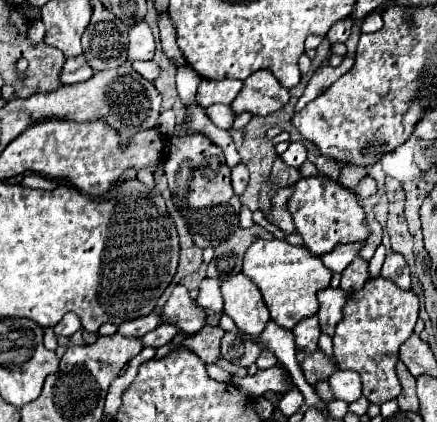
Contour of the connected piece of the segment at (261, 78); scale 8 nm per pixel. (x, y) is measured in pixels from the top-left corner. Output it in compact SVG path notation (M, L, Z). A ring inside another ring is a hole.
M258 70L244 80L244 88L232 102L236 114L250 112L254 116L268 116L280 110L290 100L290 90L284 88L270 70Z

